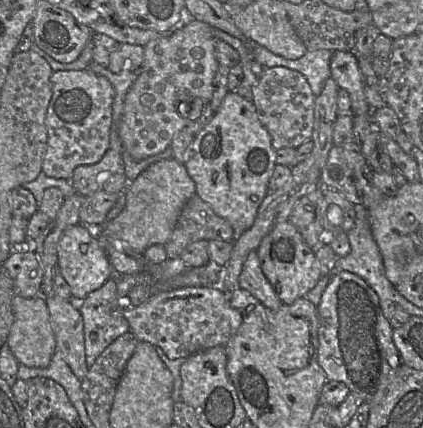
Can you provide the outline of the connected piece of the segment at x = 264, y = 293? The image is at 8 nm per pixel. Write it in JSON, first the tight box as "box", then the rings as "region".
{"box":[238,251,283,310],"region":[[[256,251],[250,252],[244,262],[238,287],[248,291],[269,309],[277,310],[283,305],[263,274]]]}

